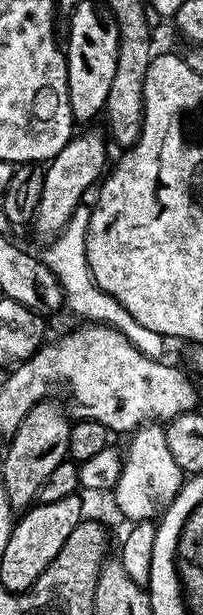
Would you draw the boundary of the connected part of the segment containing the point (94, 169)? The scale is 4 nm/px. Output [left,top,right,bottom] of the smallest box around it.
[32,132,108,238]

